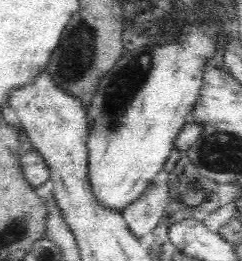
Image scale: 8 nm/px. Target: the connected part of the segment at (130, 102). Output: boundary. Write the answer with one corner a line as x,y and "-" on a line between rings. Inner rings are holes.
215,18
199,23
198,27
191,25
188,19
173,40
125,51
121,58
115,61
113,68
110,68
111,72
107,71
107,74
98,80
95,96
86,106
90,188
101,206
123,210
123,220
137,238
151,234
165,212
168,184
157,189
153,187
152,180
163,168
169,152
174,148
178,132
190,118
190,112
202,88
206,62
217,48
219,30
221,27

